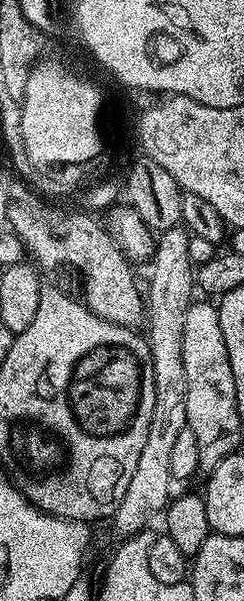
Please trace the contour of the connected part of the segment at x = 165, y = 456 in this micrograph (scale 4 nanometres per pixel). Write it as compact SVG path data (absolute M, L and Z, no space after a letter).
M177 225L167 227L154 239L148 293L146 289L146 338L154 373L154 409L150 412L150 429L146 429L146 441L142 445L142 453L138 453L134 475L126 485L122 501L110 516L110 523L124 531L122 533L141 532L155 515L157 518L168 506L168 490L174 486L170 473L172 447L178 433L185 431L188 426L186 369L182 369L182 321L186 321L186 309L194 292L194 265L188 252L189 238L189 232Z

